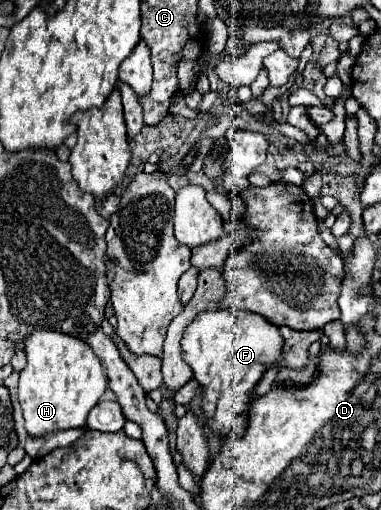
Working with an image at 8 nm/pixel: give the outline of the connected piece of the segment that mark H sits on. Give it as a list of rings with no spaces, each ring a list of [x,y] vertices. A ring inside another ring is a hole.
[[[38,330],[26,338],[28,364],[20,372],[20,406],[26,420],[26,432],[42,438],[50,432],[70,430],[86,424],[90,410],[100,402],[106,390],[106,376],[92,348],[62,332]]]

